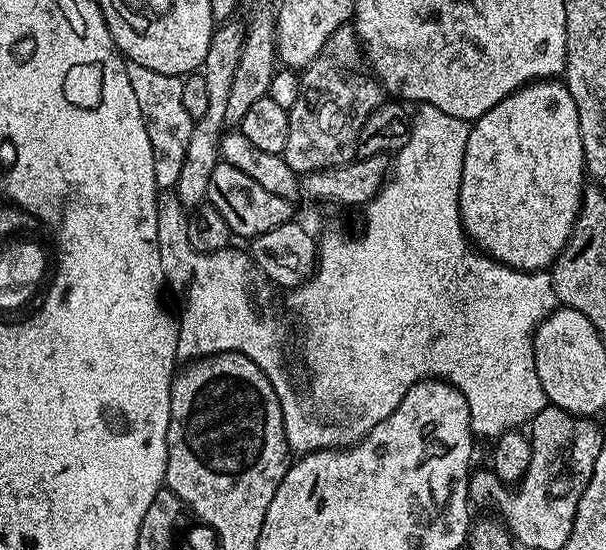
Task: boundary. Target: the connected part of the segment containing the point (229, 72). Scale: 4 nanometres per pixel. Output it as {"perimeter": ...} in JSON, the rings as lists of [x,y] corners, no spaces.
{"perimeter":[[[227,22],[216,27],[209,42],[209,54],[205,54],[205,62],[201,75],[205,78],[205,91],[209,94],[209,106],[205,114],[195,121],[193,130],[189,134],[189,146],[185,150],[185,162],[181,166],[181,178],[177,178],[173,189],[184,209],[190,210],[207,200],[209,178],[213,178],[213,170],[221,163],[219,143],[225,129],[225,106],[229,99],[229,90],[233,86],[233,73],[237,70],[237,62],[243,45],[245,31],[242,23]]]}

